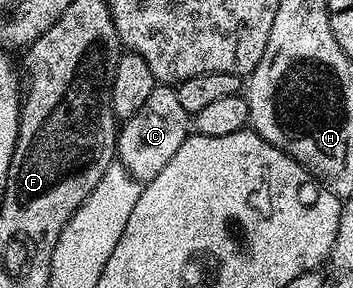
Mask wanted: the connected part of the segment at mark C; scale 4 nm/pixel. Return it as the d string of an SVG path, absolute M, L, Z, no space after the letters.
M157 85L145 105L133 113L133 117L122 120L117 131L117 159L140 185L145 185L173 161L173 153L181 149L193 127L192 116L181 109L181 101L177 101L175 87Z

